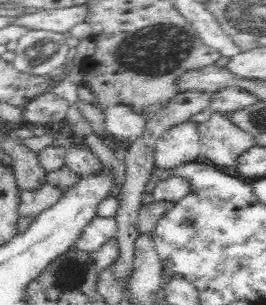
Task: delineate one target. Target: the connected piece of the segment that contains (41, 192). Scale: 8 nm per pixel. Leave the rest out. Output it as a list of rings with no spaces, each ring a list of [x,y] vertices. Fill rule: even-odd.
[[[45,184],[37,190],[27,190],[23,187],[17,187],[18,189],[18,204],[17,210],[21,218],[25,216],[35,217],[43,210],[47,210],[47,207],[55,204],[62,195],[62,192],[55,186]]]

